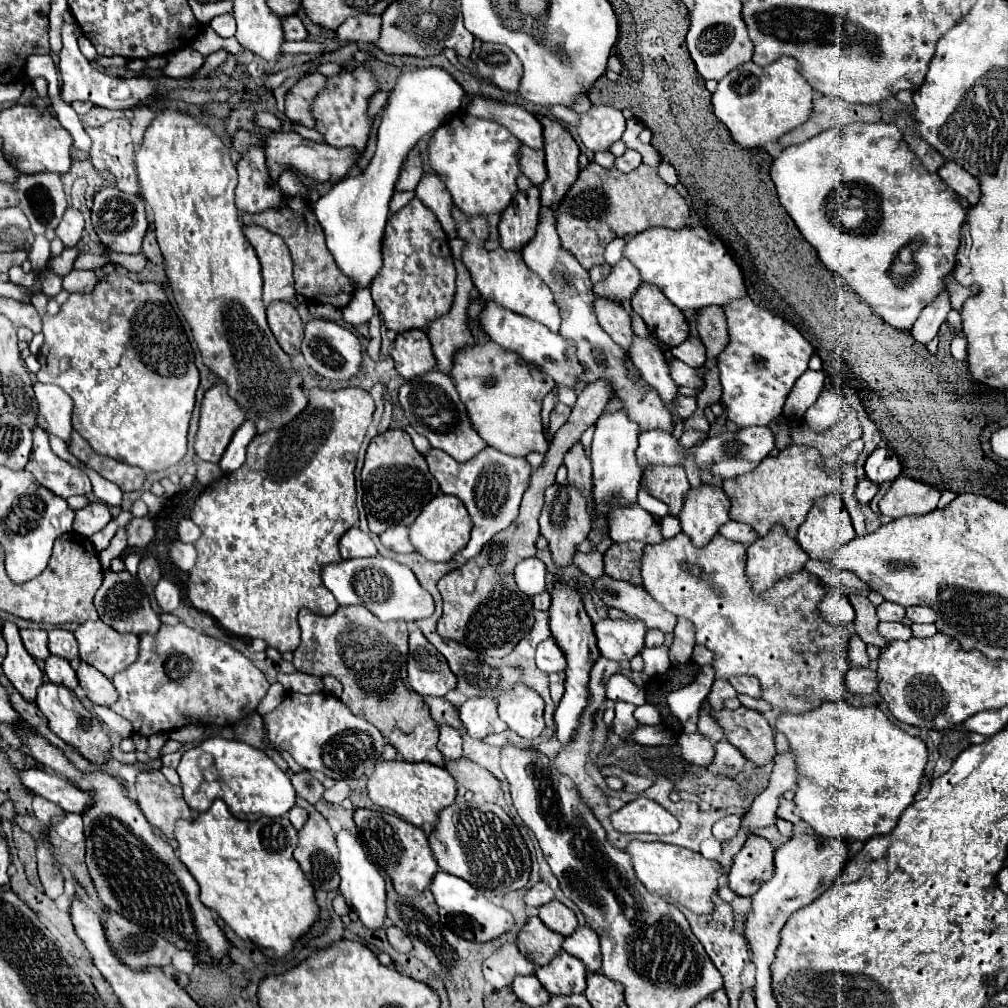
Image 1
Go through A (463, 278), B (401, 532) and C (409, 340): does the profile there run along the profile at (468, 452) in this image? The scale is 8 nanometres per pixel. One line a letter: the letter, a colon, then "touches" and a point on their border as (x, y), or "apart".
A: touches (443, 372)
B: apart
C: touches (421, 374)

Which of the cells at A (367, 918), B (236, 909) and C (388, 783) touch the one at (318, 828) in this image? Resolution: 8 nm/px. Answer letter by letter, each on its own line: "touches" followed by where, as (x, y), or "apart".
A: touches (338, 862)
B: touches (299, 863)
C: apart

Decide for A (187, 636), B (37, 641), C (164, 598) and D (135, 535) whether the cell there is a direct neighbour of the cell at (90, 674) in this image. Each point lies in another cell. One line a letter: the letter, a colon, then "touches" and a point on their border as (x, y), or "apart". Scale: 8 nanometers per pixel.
A: touches (115, 691)
B: apart
C: apart
D: apart

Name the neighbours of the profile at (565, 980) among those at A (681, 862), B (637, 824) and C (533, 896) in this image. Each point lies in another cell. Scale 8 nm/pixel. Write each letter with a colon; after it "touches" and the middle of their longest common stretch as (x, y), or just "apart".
A: apart
B: apart
C: apart

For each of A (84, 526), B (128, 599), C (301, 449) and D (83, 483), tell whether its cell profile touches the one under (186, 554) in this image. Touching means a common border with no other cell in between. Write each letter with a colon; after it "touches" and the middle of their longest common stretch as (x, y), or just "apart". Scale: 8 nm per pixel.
A: apart
B: apart
C: touches (196, 559)
D: apart

